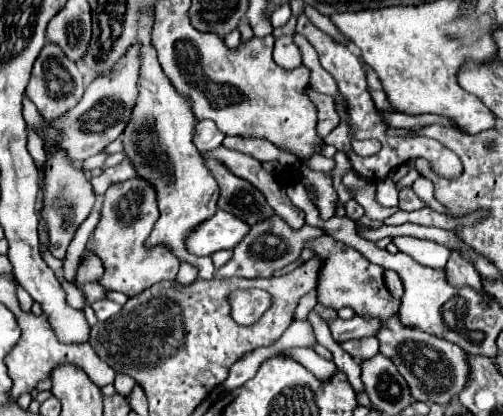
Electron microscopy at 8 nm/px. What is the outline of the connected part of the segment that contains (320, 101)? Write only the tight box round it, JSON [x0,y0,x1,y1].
[308,90,338,138]

